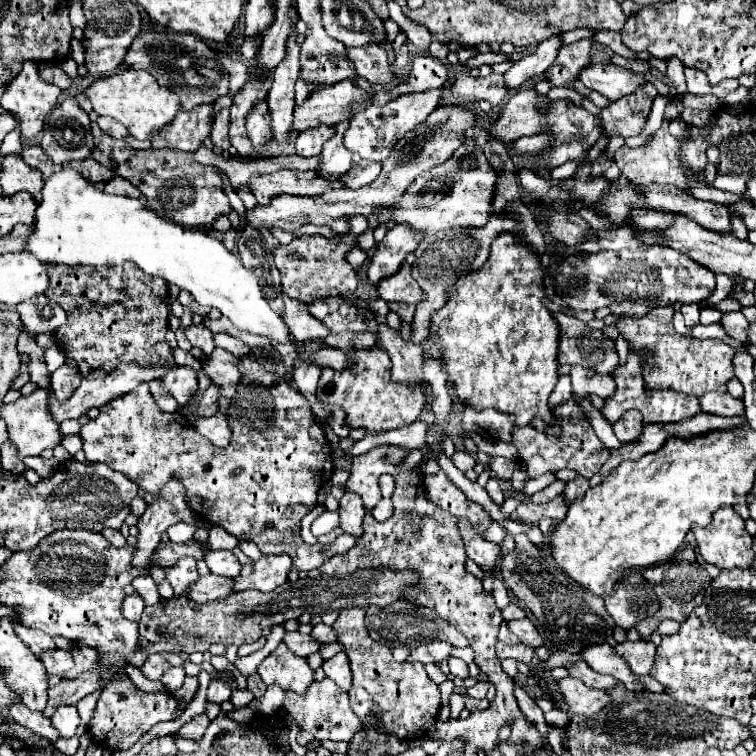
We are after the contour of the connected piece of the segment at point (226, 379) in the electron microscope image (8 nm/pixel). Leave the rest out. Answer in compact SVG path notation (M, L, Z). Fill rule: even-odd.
M214 348L212 354L202 360L202 370L210 378L210 382L220 388L222 396L232 396L234 386L240 382L240 372L238 372L238 358L232 356L224 348Z

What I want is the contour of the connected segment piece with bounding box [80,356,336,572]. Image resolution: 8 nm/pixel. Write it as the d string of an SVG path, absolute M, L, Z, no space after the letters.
M242 356L242 358L240 358L240 368L242 368L242 372L244 372L242 384L246 384L246 390L248 390L248 392L260 392L260 396L256 396L256 400L248 400L248 402L246 402L246 400L240 400L240 404L230 404L230 408L228 408L228 422L232 420L232 424L230 424L230 426L232 426L232 442L230 442L226 448L216 448L216 446L212 446L210 440L204 440L204 436L200 436L200 434L194 430L194 426L192 426L184 416L180 416L178 412L164 412L164 410L160 410L158 404L154 402L154 396L152 396L148 384L142 382L142 384L138 384L132 392L122 394L122 396L118 396L118 398L112 398L110 402L106 402L104 406L100 406L98 418L90 420L86 426L80 428L80 438L82 438L82 444L84 444L84 452L86 452L86 458L88 458L90 462L106 462L112 470L122 472L126 478L130 478L132 482L136 482L138 488L144 488L144 490L150 492L154 498L156 498L156 492L160 492L160 488L164 488L164 484L168 484L168 480L172 480L172 476L176 476L178 480L182 480L182 484L184 484L184 488L186 488L186 494L184 494L184 496L186 496L188 506L192 508L194 514L202 514L202 520L204 520L204 522L222 526L226 532L234 534L238 540L252 540L252 542L260 548L262 554L288 554L288 556L292 556L292 562L294 562L294 566L296 566L298 570L306 570L306 572L308 572L308 570L312 570L312 568L318 568L324 560L328 560L330 556L336 554L336 552L322 552L322 546L310 546L310 544L306 544L306 542L300 538L300 520L302 520L302 516L308 514L308 512L316 506L318 490L320 490L324 484L328 484L328 480L330 480L330 476L332 476L334 467L332 448L330 448L328 438L326 438L324 432L322 432L322 426L316 422L314 414L310 412L308 402L304 400L304 396L302 396L298 390L294 392L294 390L290 388L290 384L288 384L288 386L286 386L286 388L288 388L288 394L286 394L282 380L278 382L278 378L276 378L274 374L270 374L268 370L264 370L264 368L262 368L254 358L250 358L250 356Z

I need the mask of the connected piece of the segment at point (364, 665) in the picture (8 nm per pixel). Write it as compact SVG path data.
M346 608L334 622L336 640L344 646L344 654L350 660L352 688L350 706L362 724L374 728L386 728L404 742L420 740L436 724L436 714L440 708L440 690L424 672L420 662L396 662L392 650L370 638L364 622L366 612L362 608Z

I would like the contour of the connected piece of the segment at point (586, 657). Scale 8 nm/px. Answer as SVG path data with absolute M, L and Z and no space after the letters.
M588 644L586 650L578 654L590 668L594 668L600 674L610 674L616 680L620 680L628 690L640 690L640 682L636 680L634 672L628 668L628 664L608 646L602 644Z

